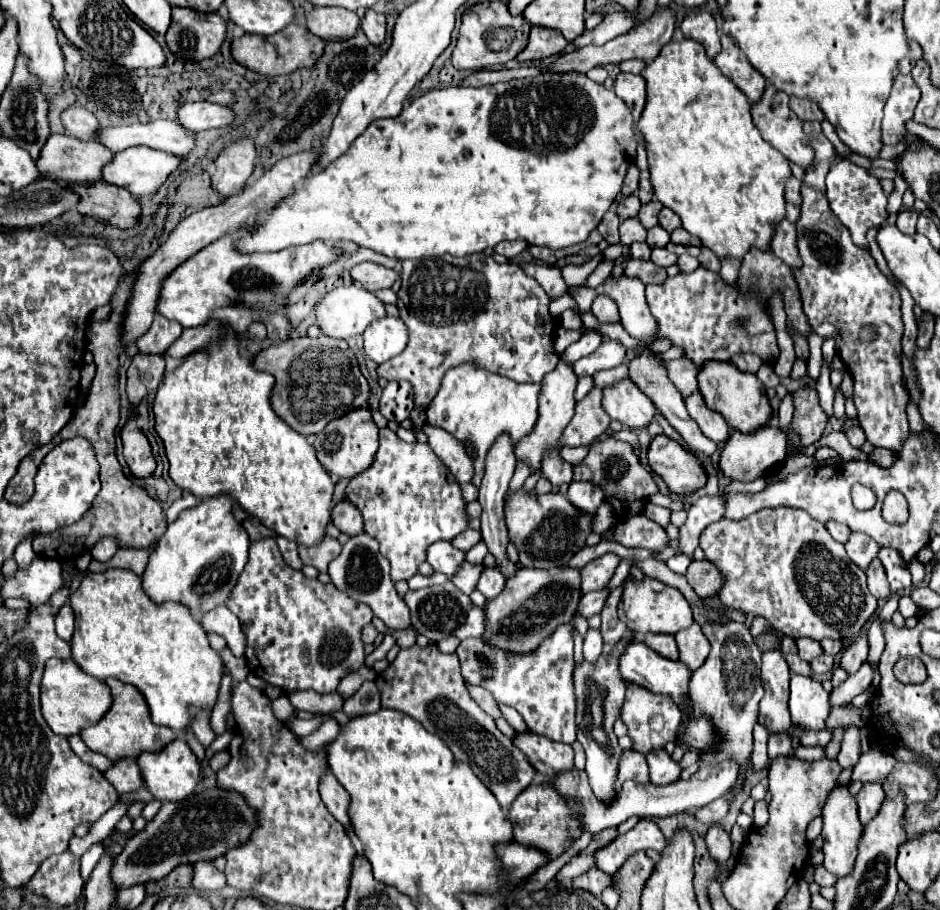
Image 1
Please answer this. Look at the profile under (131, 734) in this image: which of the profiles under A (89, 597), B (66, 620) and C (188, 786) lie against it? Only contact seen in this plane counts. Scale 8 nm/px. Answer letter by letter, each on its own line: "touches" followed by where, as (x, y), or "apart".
A: touches (145, 702)
B: apart
C: touches (160, 750)

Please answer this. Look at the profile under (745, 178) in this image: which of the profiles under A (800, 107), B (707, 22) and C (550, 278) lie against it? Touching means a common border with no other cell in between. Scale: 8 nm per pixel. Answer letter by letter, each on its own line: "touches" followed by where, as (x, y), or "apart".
A: apart
B: touches (701, 44)
C: apart

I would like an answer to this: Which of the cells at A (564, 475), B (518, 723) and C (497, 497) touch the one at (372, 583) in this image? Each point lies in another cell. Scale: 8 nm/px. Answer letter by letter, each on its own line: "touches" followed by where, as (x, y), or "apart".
A: apart
B: apart
C: apart

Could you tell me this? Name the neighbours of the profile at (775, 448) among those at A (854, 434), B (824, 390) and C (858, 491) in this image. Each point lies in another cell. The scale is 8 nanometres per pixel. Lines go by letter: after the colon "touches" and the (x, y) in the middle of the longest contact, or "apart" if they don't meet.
A: apart
B: apart
C: apart

